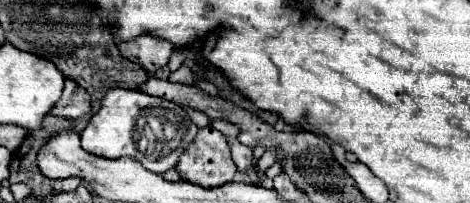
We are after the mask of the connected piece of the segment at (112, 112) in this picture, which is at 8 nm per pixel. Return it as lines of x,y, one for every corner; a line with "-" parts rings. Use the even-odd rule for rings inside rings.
114,88
108,90
102,108
90,118
88,126
82,130
82,148
90,154
102,158
134,158
144,164
146,170
154,174
164,174
170,168
176,168
182,152
192,144
198,134
198,126
190,120
186,110
178,104
144,94
140,90

